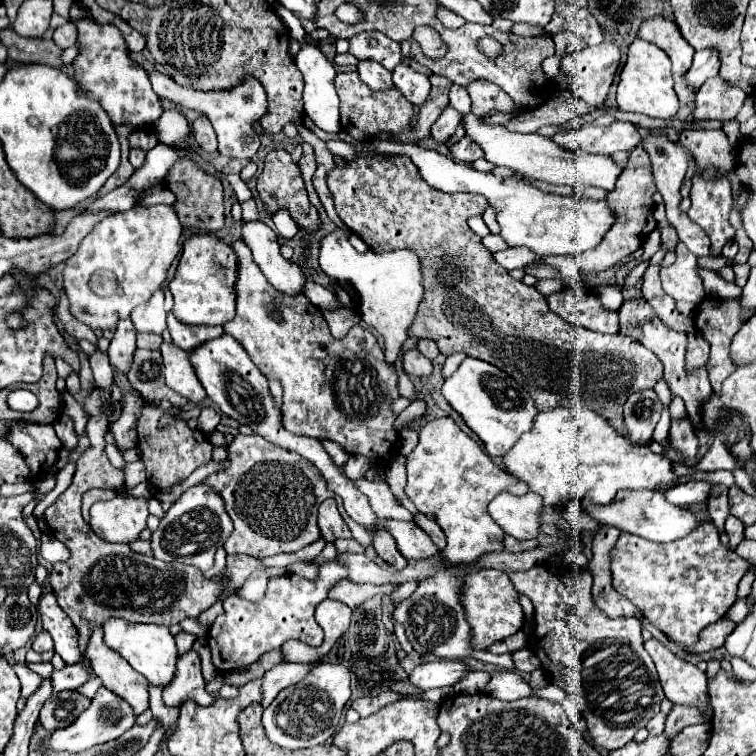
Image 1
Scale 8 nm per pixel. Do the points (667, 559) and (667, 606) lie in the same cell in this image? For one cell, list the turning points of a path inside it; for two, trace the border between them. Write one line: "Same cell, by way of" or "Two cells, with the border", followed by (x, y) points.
Same cell, by way of (667, 599)

